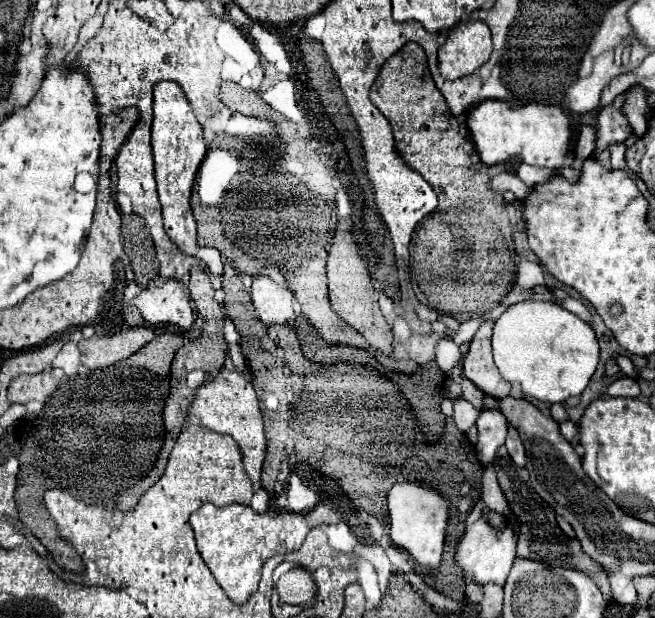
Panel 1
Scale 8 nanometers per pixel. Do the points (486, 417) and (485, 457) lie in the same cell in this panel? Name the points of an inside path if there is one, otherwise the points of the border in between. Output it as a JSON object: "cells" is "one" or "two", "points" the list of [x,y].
{"cells":"one","points":[[495,430]]}

